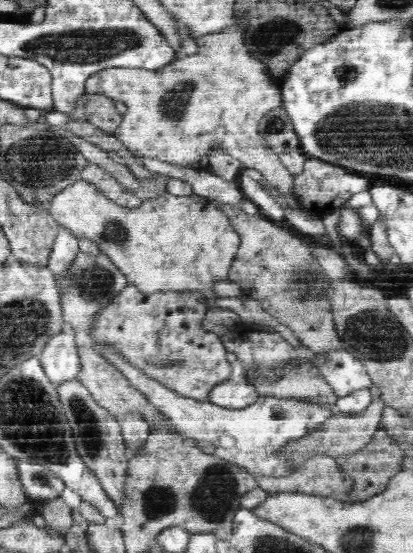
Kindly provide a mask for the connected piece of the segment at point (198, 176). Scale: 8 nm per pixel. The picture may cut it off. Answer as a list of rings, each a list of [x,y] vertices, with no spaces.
[[[143,159],[152,172],[169,174],[170,178],[181,178],[192,185],[193,192],[222,203],[224,205],[241,207],[247,196],[242,192],[238,182],[226,180],[209,173],[190,167],[179,167],[152,159]]]

